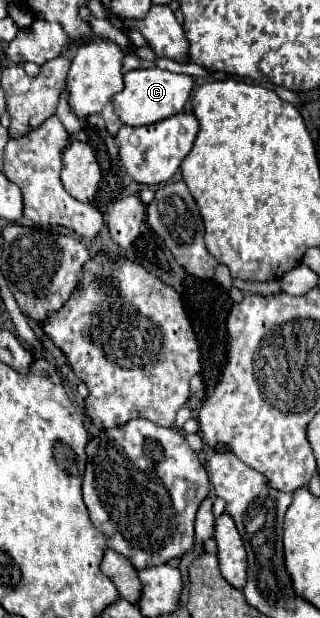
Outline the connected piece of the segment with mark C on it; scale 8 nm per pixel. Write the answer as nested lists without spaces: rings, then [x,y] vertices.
[[[159,67],[133,69],[133,71],[125,73],[125,89],[113,97],[113,107],[115,107],[117,117],[125,125],[141,127],[141,125],[157,123],[161,119],[181,113],[191,95],[191,89],[193,89],[191,75],[171,73],[171,71],[165,71]]]

